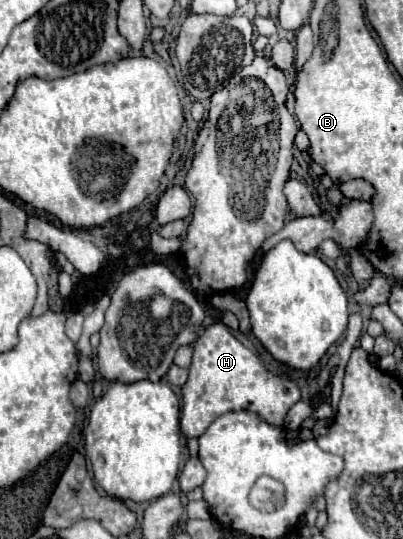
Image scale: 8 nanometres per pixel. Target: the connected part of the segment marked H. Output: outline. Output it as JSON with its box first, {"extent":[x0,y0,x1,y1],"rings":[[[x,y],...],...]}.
{"extent":[180,322,300,438],"rings":[[[222,322],[210,324],[194,344],[190,376],[182,386],[180,428],[186,438],[198,438],[214,418],[230,410],[254,410],[274,426],[282,426],[292,404],[300,400],[298,386],[288,378],[278,378],[246,348]]]}

